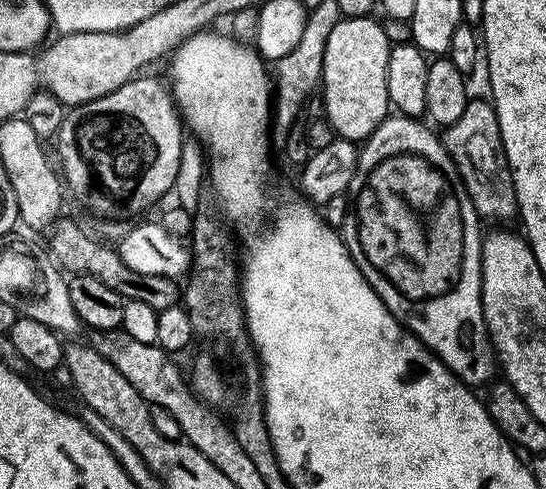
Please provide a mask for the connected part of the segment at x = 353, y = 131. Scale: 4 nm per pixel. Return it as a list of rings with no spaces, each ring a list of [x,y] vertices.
[[[342,17],[328,34],[320,78],[320,91],[326,98],[325,118],[341,138],[365,141],[387,118],[391,110],[388,97],[388,57],[392,40],[374,17]]]

